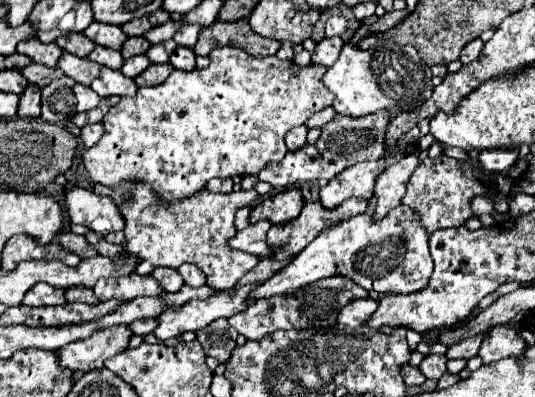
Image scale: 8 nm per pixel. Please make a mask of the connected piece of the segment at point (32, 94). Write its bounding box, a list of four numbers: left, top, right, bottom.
[17,85,41,117]

